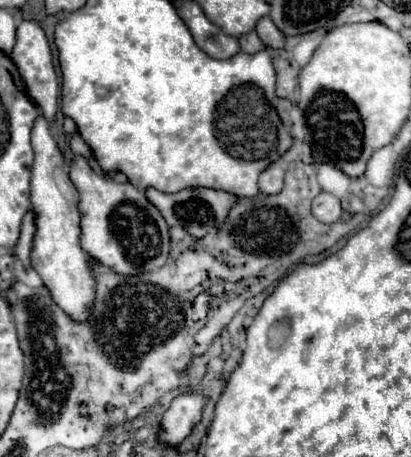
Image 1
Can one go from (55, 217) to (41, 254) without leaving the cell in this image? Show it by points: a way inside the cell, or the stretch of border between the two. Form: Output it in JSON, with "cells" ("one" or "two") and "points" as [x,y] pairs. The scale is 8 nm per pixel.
{"cells":"one","points":[[48,234]]}

